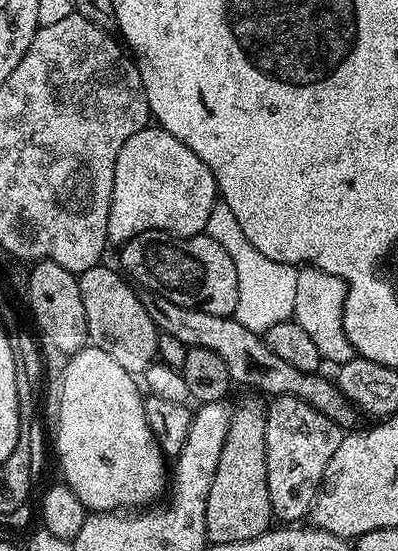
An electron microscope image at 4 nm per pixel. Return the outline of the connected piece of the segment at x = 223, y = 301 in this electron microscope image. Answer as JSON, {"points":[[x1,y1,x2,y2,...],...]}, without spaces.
{"points":[[143,232,119,245,118,252,123,275,141,289,156,292,190,310,206,310,206,314,219,316,235,313,238,274,234,271,234,258,207,234,173,236,171,232]]}

